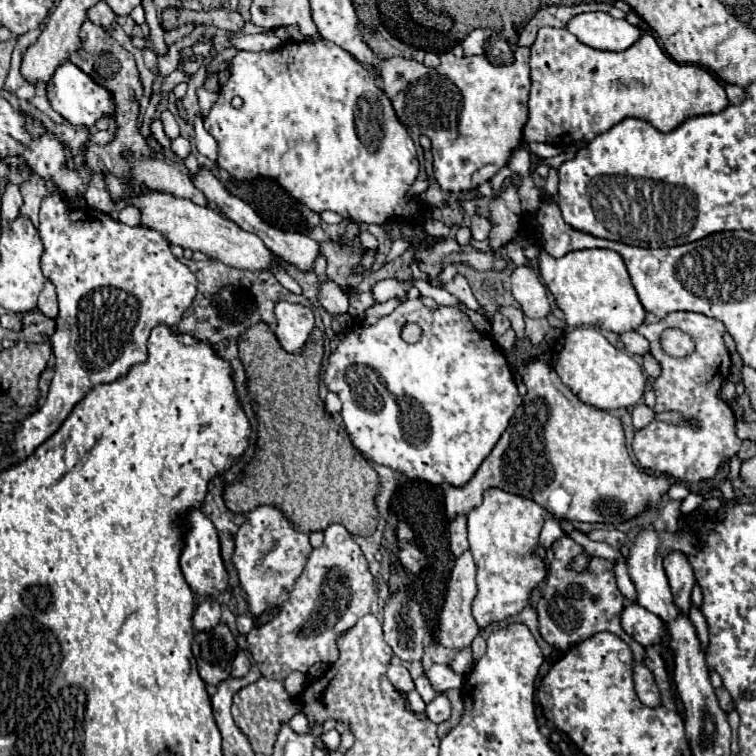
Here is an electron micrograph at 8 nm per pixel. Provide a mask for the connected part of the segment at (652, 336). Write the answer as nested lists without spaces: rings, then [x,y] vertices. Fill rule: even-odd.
[[[671,312],[655,324],[641,324],[637,332],[651,342],[651,354],[661,364],[661,376],[653,384],[653,390],[657,394],[657,402],[653,408],[655,414],[677,410],[683,416],[697,420],[699,428],[693,430],[673,426],[655,418],[645,428],[637,430],[633,440],[633,452],[643,468],[649,468],[659,474],[669,474],[679,484],[709,482],[715,478],[721,462],[725,458],[735,456],[741,446],[741,440],[735,434],[735,414],[729,408],[729,404],[719,398],[721,384],[725,382],[725,378],[729,378],[731,366],[729,352],[723,340],[727,328],[721,320],[699,312]],[[665,328],[685,330],[695,342],[695,352],[685,358],[665,354],[659,344],[659,336]]]

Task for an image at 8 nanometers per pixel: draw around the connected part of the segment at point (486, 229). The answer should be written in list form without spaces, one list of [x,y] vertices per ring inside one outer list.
[[[477,214],[471,216],[469,222],[471,222],[471,234],[477,240],[485,240],[489,236],[491,228],[493,228],[493,224],[491,224],[489,218],[483,218],[483,216],[477,216]]]

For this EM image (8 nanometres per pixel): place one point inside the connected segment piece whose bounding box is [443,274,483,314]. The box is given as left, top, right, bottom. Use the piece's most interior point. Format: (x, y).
(459, 287)

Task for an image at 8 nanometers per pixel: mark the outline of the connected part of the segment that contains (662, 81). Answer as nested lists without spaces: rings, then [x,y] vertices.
[[[541,28],[535,44],[531,46],[531,82],[525,142],[547,142],[557,148],[563,148],[569,142],[591,142],[595,136],[607,132],[627,116],[647,120],[661,132],[671,132],[685,120],[685,116],[717,114],[729,104],[723,86],[711,72],[693,64],[679,64],[671,60],[651,34],[643,34],[623,52],[603,52],[581,44],[565,28]]]

